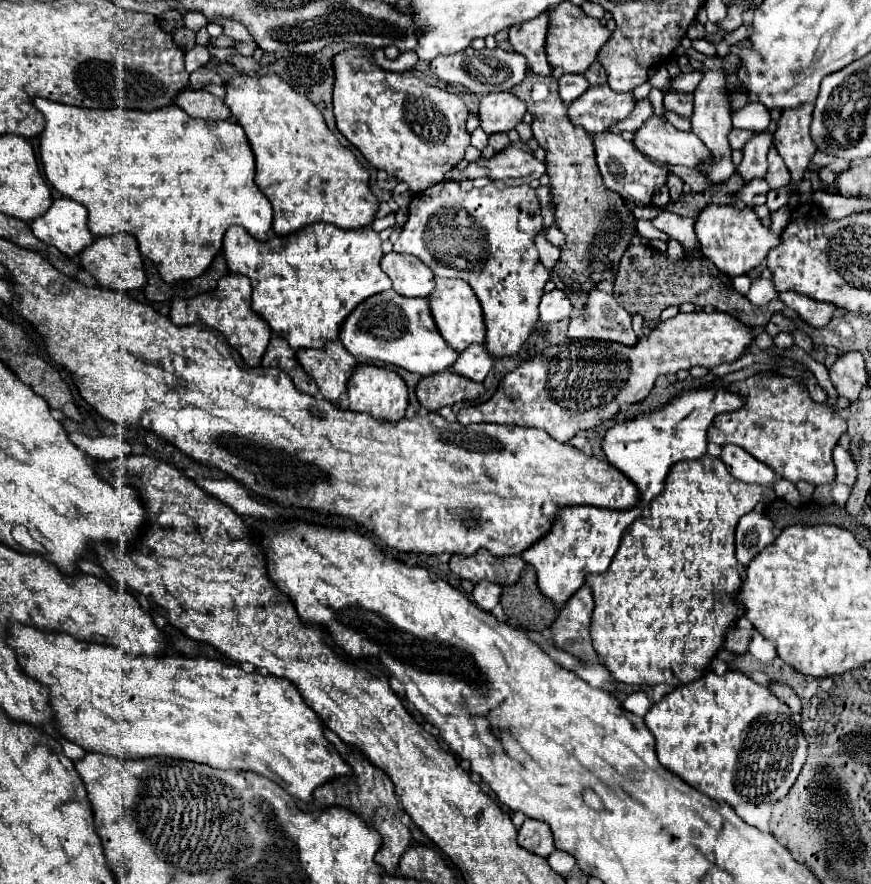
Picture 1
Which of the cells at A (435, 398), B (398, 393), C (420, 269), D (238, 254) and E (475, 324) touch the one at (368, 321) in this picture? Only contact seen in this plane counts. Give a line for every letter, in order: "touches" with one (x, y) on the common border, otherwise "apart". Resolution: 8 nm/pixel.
A: touches (434, 374)
B: touches (369, 361)
C: touches (407, 296)
D: touches (357, 306)
E: touches (438, 330)

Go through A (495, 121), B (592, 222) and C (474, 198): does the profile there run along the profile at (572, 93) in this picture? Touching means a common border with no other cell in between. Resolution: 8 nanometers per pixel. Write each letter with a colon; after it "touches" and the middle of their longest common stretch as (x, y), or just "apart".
A: apart
B: touches (559, 94)
C: apart

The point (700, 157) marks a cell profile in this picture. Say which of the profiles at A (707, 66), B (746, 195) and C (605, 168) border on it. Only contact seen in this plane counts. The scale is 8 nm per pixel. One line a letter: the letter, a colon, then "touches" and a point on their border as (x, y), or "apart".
A: touches (706, 147)
B: apart
C: touches (641, 152)

